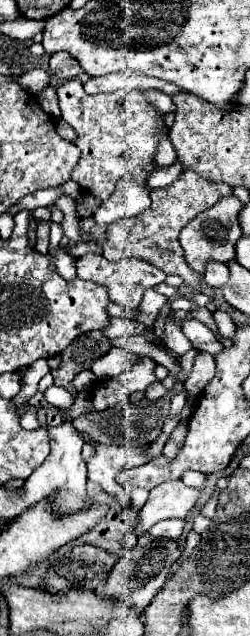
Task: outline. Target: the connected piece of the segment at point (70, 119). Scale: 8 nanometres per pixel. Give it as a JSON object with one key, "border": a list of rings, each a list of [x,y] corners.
{"border":[[[67,80],[57,88],[61,118],[75,130],[75,146],[81,150],[81,158],[71,172],[85,194],[91,194],[105,202],[123,176],[139,180],[147,188],[147,166],[155,166],[155,152],[159,144],[159,124],[163,126],[163,114],[159,114],[145,100],[145,90],[137,88],[127,92],[89,96],[83,90],[81,80]]]}

